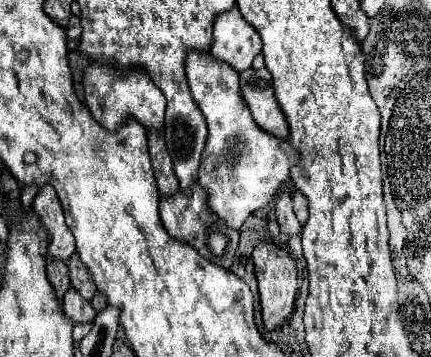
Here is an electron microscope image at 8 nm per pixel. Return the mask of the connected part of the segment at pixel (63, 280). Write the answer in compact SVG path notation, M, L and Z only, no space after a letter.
M47 258L45 264L47 264L47 280L51 282L57 298L63 300L63 294L71 288L67 264L63 260L53 260L53 258Z

